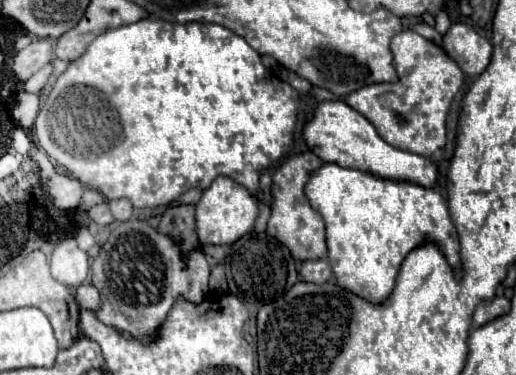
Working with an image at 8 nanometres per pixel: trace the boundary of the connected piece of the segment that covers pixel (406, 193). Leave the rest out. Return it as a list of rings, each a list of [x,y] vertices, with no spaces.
[[[326,163],[320,171],[312,173],[306,195],[310,205],[326,221],[328,261],[342,289],[370,303],[384,303],[396,285],[402,261],[424,243],[436,243],[456,279],[462,279],[460,243],[440,187],[424,189],[420,185],[388,181],[362,171],[344,169],[336,163]]]

